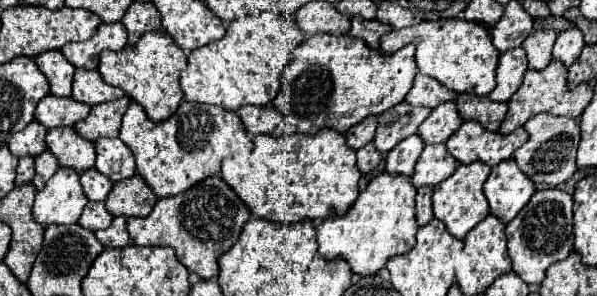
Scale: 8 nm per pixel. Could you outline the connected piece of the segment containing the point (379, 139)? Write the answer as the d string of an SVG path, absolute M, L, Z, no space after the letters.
M400 103L400 105L392 107L390 111L382 113L378 117L378 127L376 127L376 137L374 137L376 149L380 153L388 153L400 141L414 135L418 125L428 115L430 115L430 109L414 107L414 105L408 105L408 103Z

